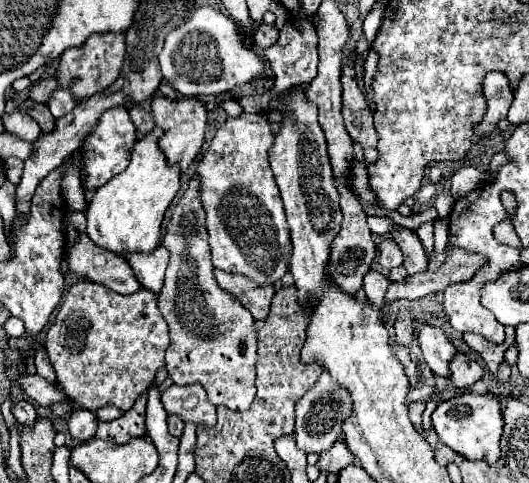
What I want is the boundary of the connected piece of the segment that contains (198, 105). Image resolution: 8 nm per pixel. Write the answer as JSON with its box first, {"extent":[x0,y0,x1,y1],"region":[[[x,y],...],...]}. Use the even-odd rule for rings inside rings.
{"extent":[151,96,207,170],"region":[[[157,96],[151,100],[151,116],[155,126],[163,128],[163,136],[159,138],[159,148],[163,150],[169,166],[179,166],[187,170],[187,166],[195,160],[197,152],[201,150],[205,124],[207,124],[207,110],[199,98],[177,98],[169,100],[165,96]]]}

